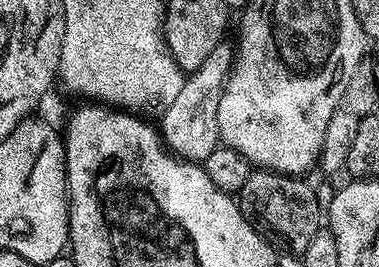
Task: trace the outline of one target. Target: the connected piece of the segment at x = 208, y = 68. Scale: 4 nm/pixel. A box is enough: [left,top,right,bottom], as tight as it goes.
[160,42,235,162]

